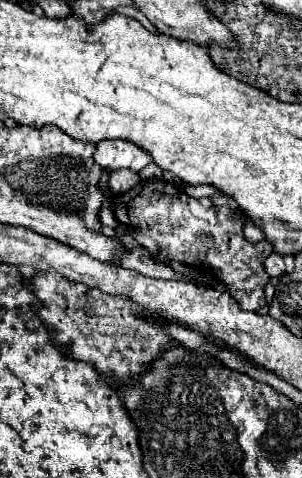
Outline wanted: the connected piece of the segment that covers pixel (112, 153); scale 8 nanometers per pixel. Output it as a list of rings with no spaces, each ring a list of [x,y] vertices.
[[[103,140],[97,144],[97,150],[93,154],[95,162],[107,170],[119,170],[129,168],[133,172],[139,172],[151,162],[151,156],[147,152],[139,152],[135,144],[127,144],[123,140]]]

